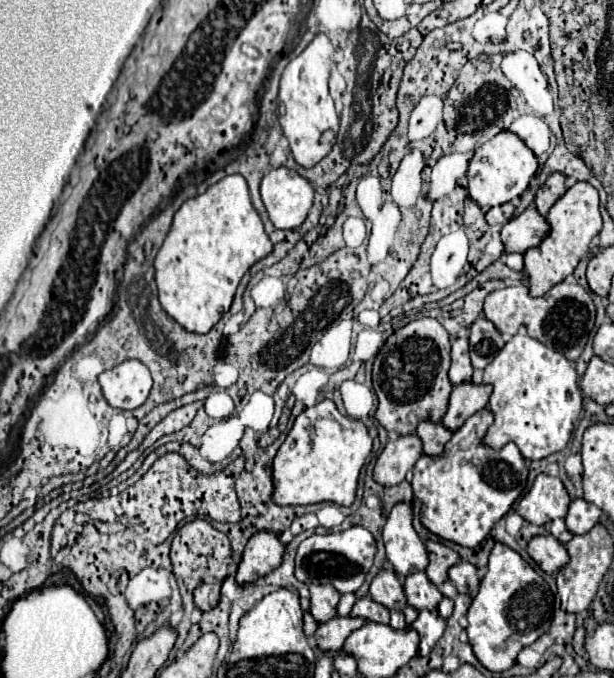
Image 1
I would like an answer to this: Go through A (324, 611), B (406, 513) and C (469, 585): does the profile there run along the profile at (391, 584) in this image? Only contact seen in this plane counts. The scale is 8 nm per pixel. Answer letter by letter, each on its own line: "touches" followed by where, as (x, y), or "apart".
A: apart
B: touches (395, 572)
C: apart

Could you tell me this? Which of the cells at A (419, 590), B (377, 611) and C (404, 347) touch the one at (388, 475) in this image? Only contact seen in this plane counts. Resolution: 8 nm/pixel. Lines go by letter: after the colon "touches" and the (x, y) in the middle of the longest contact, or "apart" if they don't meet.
A: apart
B: apart
C: touches (402, 434)

